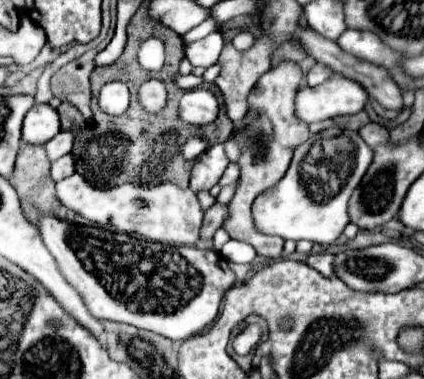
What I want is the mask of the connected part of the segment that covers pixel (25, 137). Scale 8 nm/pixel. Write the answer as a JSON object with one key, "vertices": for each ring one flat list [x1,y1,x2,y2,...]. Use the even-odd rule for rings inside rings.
{"vertices":[[48,103,34,105,26,117,22,127,22,141,24,143,46,143,60,131,58,111,52,109]]}

